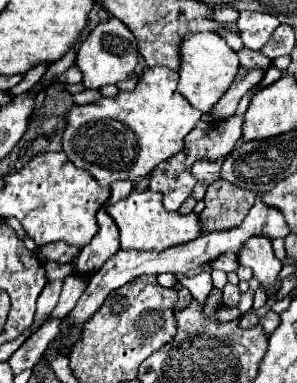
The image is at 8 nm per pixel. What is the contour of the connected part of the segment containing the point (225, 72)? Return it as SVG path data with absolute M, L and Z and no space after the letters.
M195 33L181 45L181 69L179 69L179 91L187 101L201 113L209 113L213 105L227 93L239 73L239 57L217 33Z

